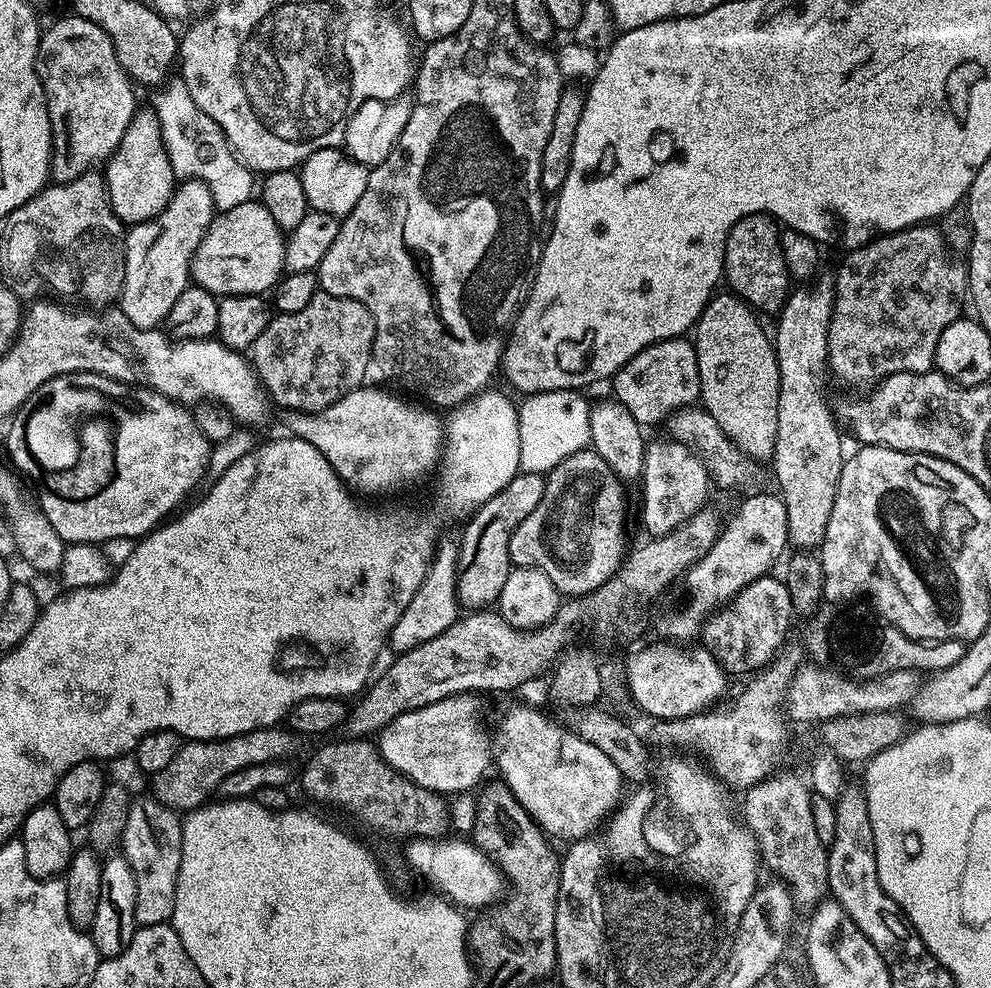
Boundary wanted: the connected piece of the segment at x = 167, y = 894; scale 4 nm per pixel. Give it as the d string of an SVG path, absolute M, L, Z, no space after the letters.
M155 795L136 796L126 818L122 837L122 854L130 862L136 875L134 914L137 925L166 924L176 909L178 870L184 860L184 826L175 808L162 803Z

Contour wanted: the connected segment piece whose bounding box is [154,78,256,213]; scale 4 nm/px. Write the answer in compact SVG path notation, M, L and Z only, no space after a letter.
M171 79L162 91L154 111L162 130L171 168L177 177L184 180L200 179L207 184L219 213L249 203L256 188L254 174L233 154L221 127L205 111L197 108L183 79Z

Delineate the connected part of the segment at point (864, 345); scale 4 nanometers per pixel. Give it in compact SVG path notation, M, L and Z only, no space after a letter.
M925 222L916 224L913 228L903 228L897 232L887 232L885 236L877 236L868 244L863 244L860 248L851 249L848 256L840 264L840 269L834 275L834 295L832 297L832 317L828 327L828 367L831 375L836 375L844 384L849 384L852 388L871 389L873 386L885 380L887 376L893 376L895 372L930 372L933 371L936 362L936 347L938 338L950 322L961 319L960 312L966 308L968 294L968 266L963 259L960 260L952 253L952 248L948 245L948 240L939 232L932 228L931 223Z

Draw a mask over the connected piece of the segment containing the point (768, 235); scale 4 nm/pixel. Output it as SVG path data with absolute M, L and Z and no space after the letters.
M759 212L738 221L726 238L723 279L727 287L757 313L779 313L788 300L790 277L780 245L781 229L771 215Z

